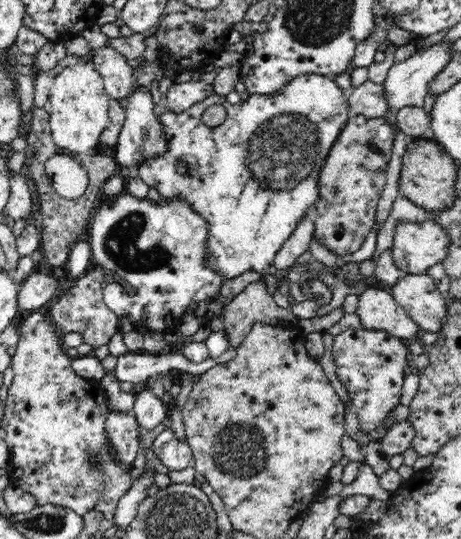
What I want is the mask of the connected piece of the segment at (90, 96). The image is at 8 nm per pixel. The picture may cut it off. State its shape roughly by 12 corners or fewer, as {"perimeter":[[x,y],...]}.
{"perimeter":[[92,63],[64,66],[46,109],[55,145],[93,152],[111,97]]}

